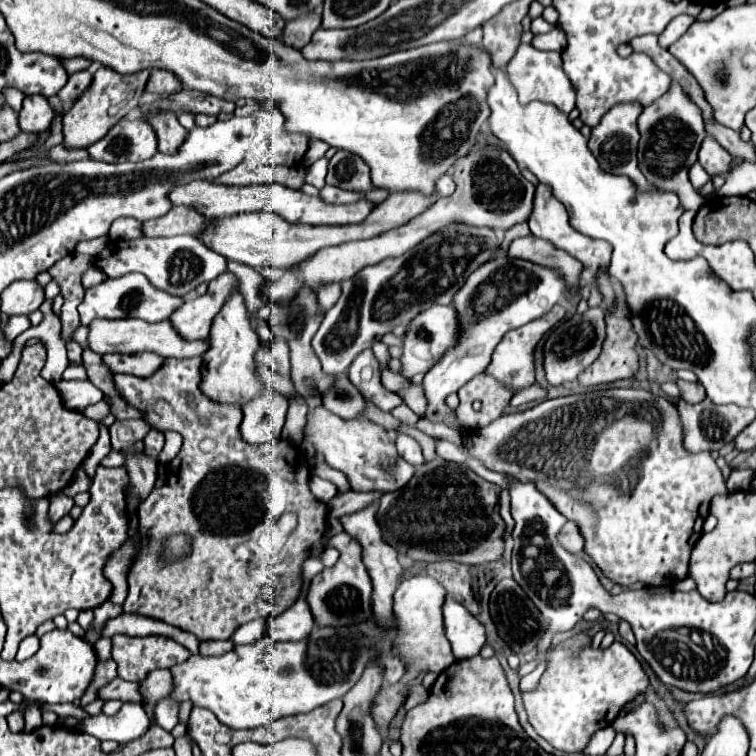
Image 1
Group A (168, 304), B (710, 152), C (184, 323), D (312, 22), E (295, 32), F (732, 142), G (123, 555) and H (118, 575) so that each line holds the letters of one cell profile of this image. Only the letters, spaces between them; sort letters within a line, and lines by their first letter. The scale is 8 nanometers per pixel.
A
B
C
D E
F
G H

